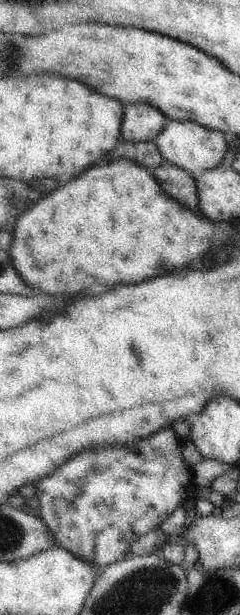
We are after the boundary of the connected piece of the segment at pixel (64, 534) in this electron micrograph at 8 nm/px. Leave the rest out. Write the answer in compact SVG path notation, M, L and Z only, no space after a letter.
M165 429L155 437L141 441L137 455L127 449L99 449L71 459L63 469L59 469L59 473L37 485L37 499L41 503L41 515L49 523L57 545L81 561L89 562L100 577L111 564L125 559L135 541L170 519L183 499L192 495L193 479L192 468L183 460L179 439L173 429Z

